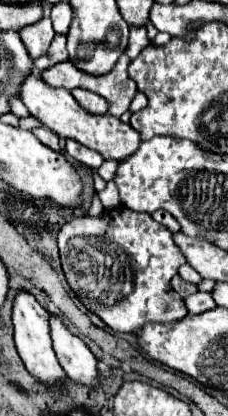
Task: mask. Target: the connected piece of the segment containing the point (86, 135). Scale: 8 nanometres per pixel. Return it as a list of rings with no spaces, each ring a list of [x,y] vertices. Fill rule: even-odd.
[[[30,73],[28,79],[24,81],[22,91],[20,91],[20,99],[28,107],[30,115],[36,117],[50,131],[54,131],[56,135],[60,135],[64,139],[74,139],[74,141],[82,143],[84,147],[98,151],[104,159],[114,159],[120,163],[126,157],[130,157],[142,141],[140,135],[132,129],[132,125],[122,123],[118,117],[112,117],[108,113],[106,115],[92,115],[92,113],[84,111],[78,105],[78,101],[72,97],[70,91],[52,89],[46,83],[40,83],[40,77],[36,73]]]

